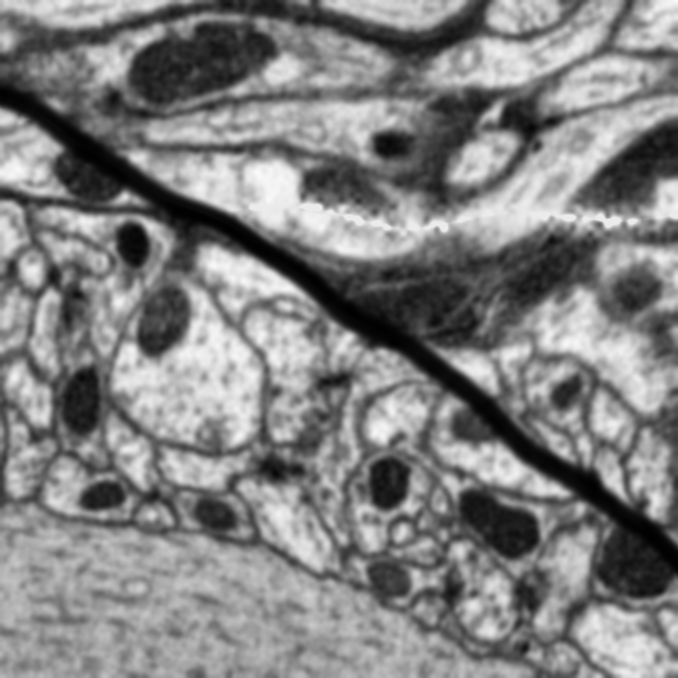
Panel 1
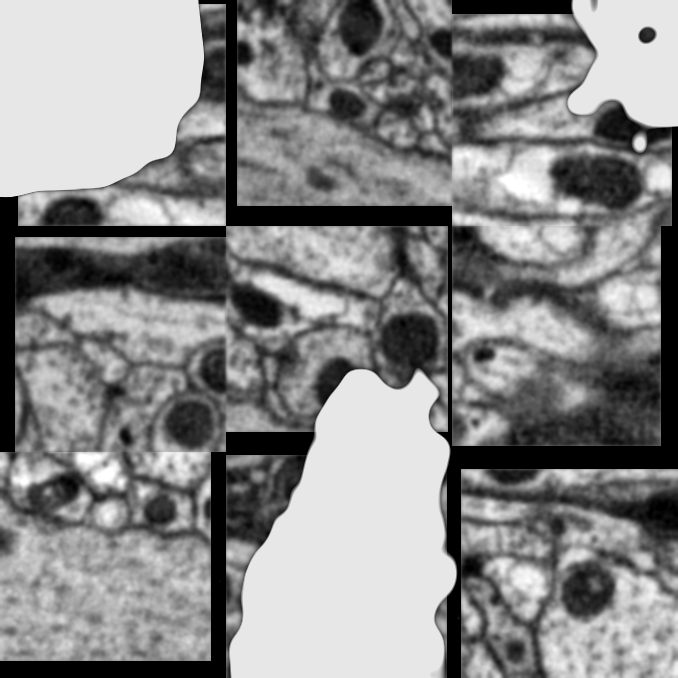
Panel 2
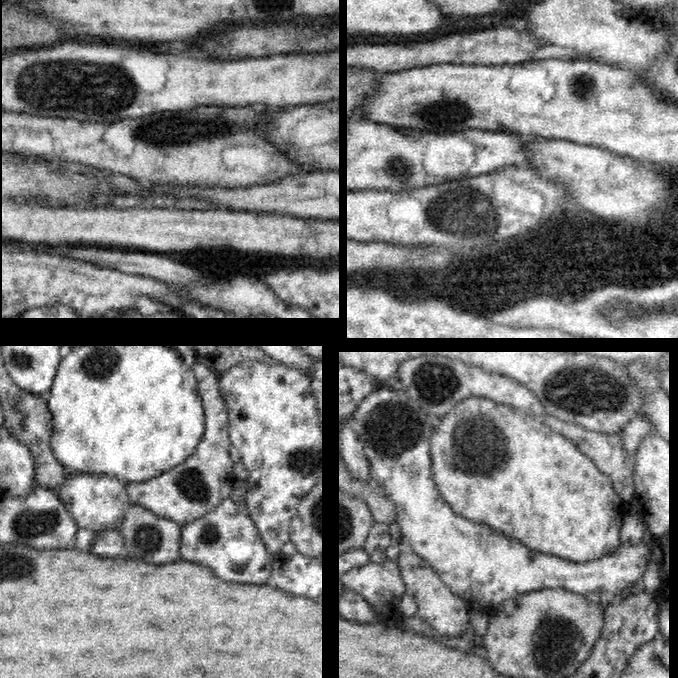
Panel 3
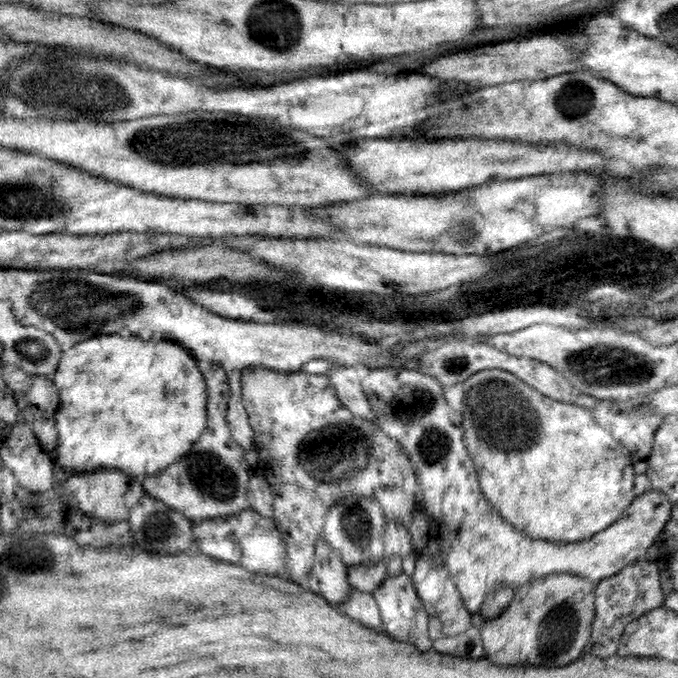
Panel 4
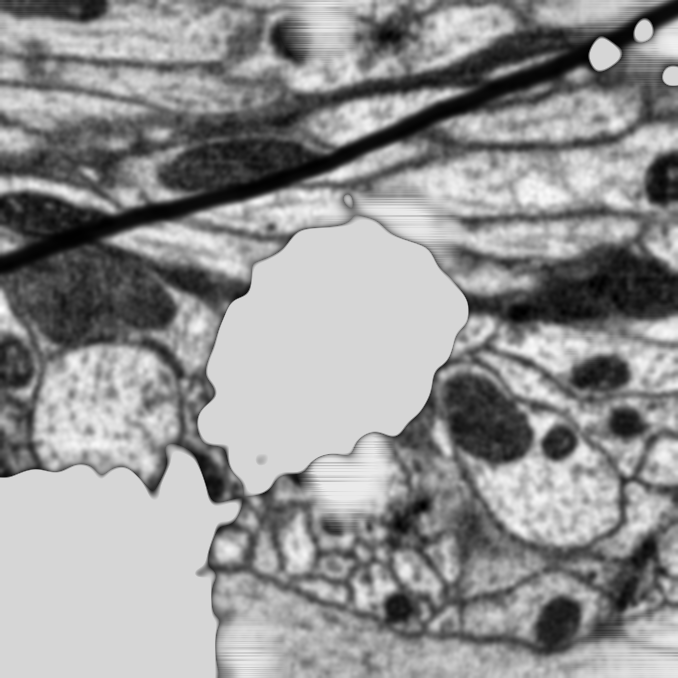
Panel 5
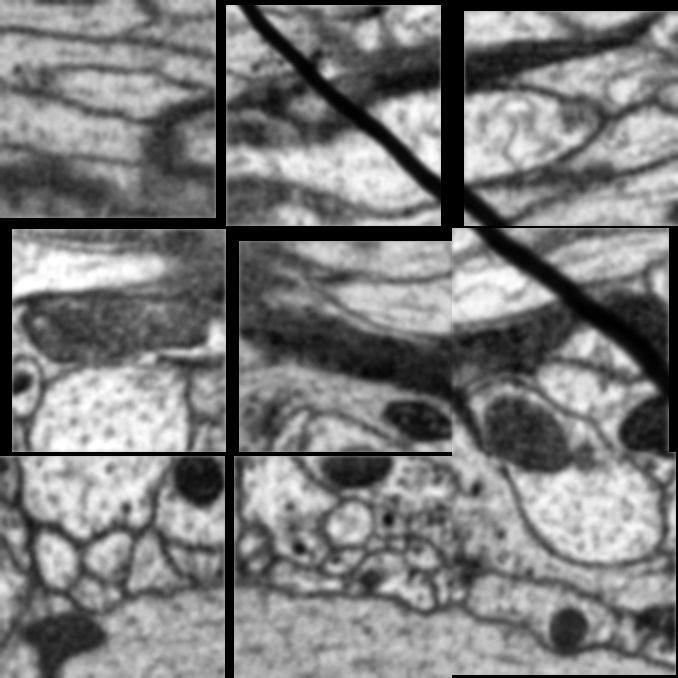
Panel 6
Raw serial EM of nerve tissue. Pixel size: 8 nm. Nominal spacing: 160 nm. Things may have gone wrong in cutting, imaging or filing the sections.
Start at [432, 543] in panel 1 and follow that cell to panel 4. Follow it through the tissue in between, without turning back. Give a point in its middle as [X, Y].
[402, 614]

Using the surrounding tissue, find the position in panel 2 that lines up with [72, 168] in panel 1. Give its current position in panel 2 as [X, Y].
[56, 216]

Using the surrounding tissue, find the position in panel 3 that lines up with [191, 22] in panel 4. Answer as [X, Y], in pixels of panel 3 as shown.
[189, 6]

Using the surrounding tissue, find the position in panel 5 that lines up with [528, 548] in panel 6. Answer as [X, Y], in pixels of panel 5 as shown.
[508, 552]

